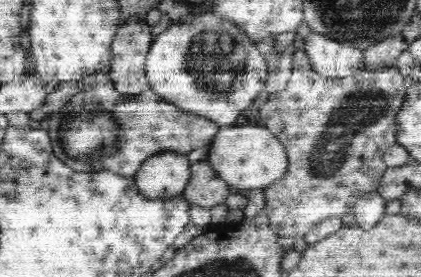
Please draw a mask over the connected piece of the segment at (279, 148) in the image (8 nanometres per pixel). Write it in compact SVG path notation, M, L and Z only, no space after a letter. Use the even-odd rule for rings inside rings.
M242 120L238 124L219 128L211 141L207 160L231 187L244 190L272 185L289 170L289 152L284 142L268 126Z

